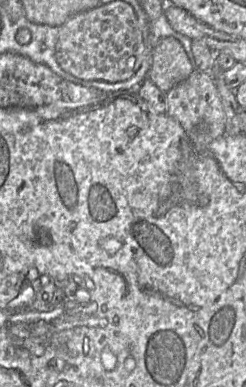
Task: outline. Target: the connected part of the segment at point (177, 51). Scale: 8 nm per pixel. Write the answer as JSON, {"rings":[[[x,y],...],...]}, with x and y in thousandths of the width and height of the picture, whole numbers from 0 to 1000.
{"rings":[[[675,96],[618,132],[598,204],[610,204],[659,238],[679,240],[715,217],[752,207],[785,181],[736,111],[703,96]]]}

